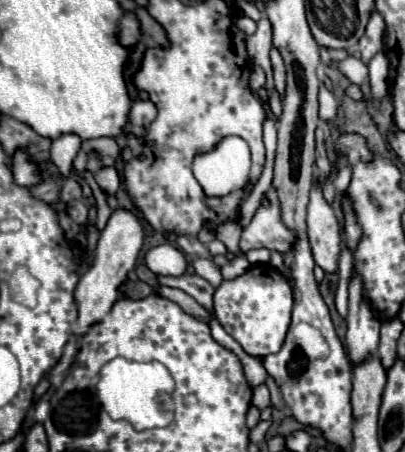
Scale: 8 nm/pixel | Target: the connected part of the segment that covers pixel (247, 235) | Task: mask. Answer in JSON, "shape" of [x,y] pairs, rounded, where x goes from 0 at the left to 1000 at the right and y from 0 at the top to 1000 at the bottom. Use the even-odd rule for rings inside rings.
{"shape":[[[669,414],[654,431],[669,445],[669,454],[664,458],[644,454],[635,462],[630,480],[620,485],[620,493],[600,507],[595,529],[590,529],[595,560],[610,560],[615,551],[630,551],[630,546],[684,551],[684,555],[704,560],[733,529],[733,524],[723,524],[723,511],[714,511],[694,489],[679,418]]]}

